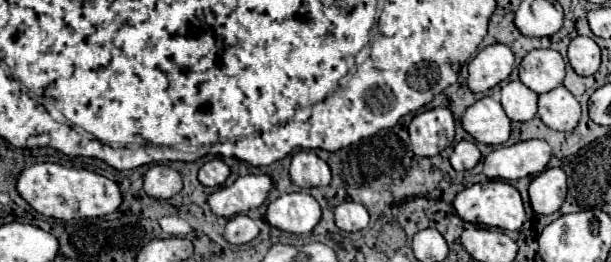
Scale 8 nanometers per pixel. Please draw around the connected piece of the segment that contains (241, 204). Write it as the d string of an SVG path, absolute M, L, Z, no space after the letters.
M246 175L236 179L230 187L220 187L208 197L212 213L220 217L232 217L260 207L272 189L268 175Z

